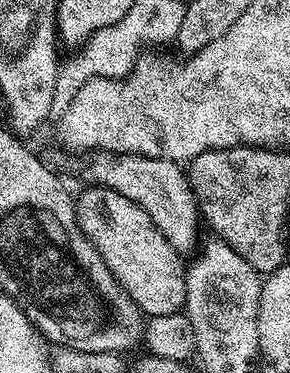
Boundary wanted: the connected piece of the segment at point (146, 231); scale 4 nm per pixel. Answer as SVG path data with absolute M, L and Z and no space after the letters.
M91 185L88 188L88 191L81 192L75 199L75 216L81 233L89 237L89 241L101 255L101 261L105 261L105 265L109 267L113 277L121 285L121 289L138 305L144 316L180 314L185 307L185 281L187 280L184 260L179 260L182 259L180 254L165 241L165 237L161 237L161 229L153 225L149 213L145 213L141 205L129 201L129 197L108 187Z

